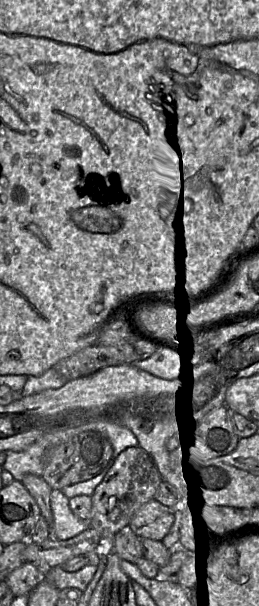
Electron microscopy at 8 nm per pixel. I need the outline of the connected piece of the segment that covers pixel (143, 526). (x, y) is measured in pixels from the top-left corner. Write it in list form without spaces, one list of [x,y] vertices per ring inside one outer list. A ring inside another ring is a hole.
[[[152,499],[135,512],[127,528],[139,539],[162,541],[173,521],[174,510]]]

